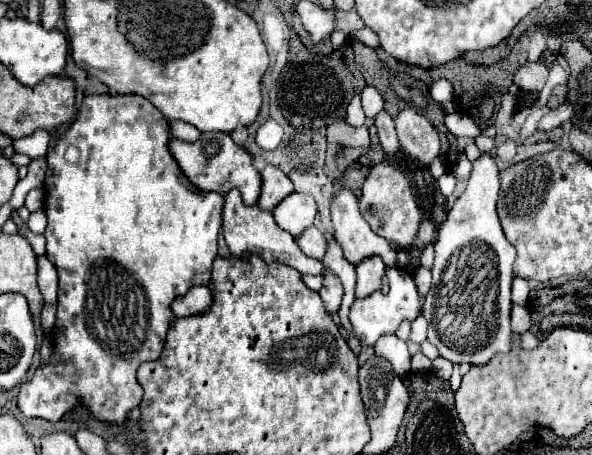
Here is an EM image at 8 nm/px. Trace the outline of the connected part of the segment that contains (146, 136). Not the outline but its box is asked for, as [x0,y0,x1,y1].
[19,94,223,432]

